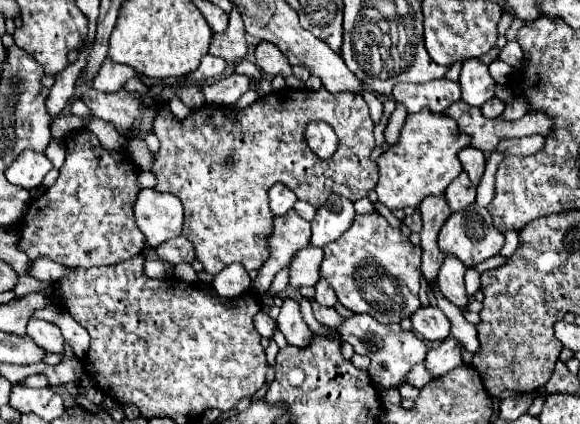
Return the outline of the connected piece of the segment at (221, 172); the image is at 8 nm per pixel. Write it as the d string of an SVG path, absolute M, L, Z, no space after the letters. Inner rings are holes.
M324 87L318 91L310 89L288 89L272 91L270 95L260 97L256 103L238 113L238 121L230 117L228 107L202 105L192 109L186 121L176 121L168 105L154 119L154 135L160 139L160 151L154 155L150 171L156 175L156 191L168 191L176 195L184 205L184 229L182 235L194 243L196 259L204 265L204 271L218 275L230 263L242 263L248 271L260 269L268 259L268 237L272 233L274 215L268 207L268 189L274 183L290 183L290 189L312 203L322 207L326 199L334 193L346 197L348 201L358 201L366 197L370 189L378 183L378 165L370 159L374 149L374 121L370 119L368 105L360 95L354 93L328 93ZM308 121L326 121L338 131L340 145L330 161L322 161L310 153L302 133Z

